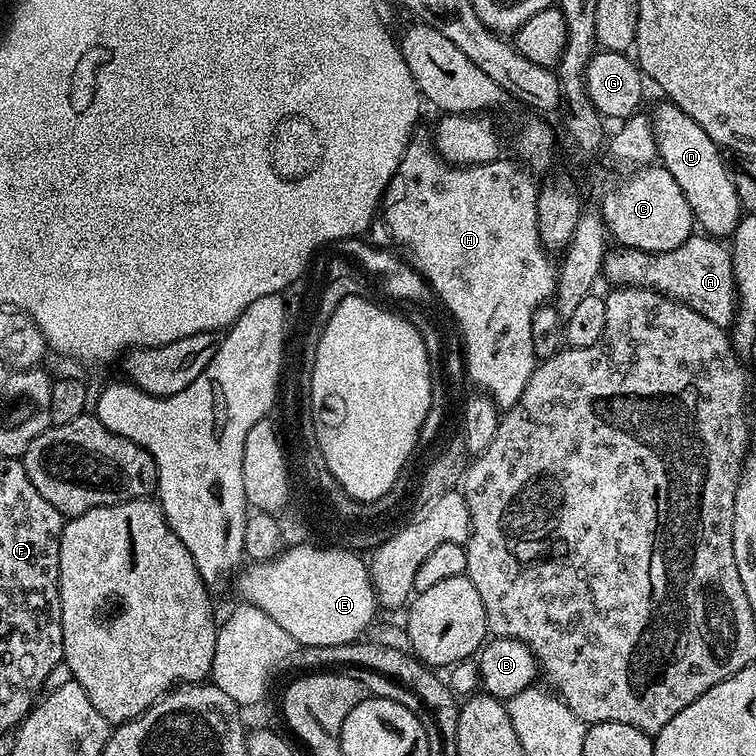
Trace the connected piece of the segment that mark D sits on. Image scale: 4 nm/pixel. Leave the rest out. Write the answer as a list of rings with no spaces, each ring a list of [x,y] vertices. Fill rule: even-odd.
[[[661,102],[650,112],[650,119],[659,163],[670,170],[670,174],[674,174],[674,182],[682,186],[686,202],[690,202],[693,221],[699,227],[701,224],[704,227],[701,229],[713,238],[731,237],[740,221],[742,209],[720,145],[714,143],[710,134],[706,134],[706,130],[702,130],[690,114],[678,110],[678,106],[673,104]]]

